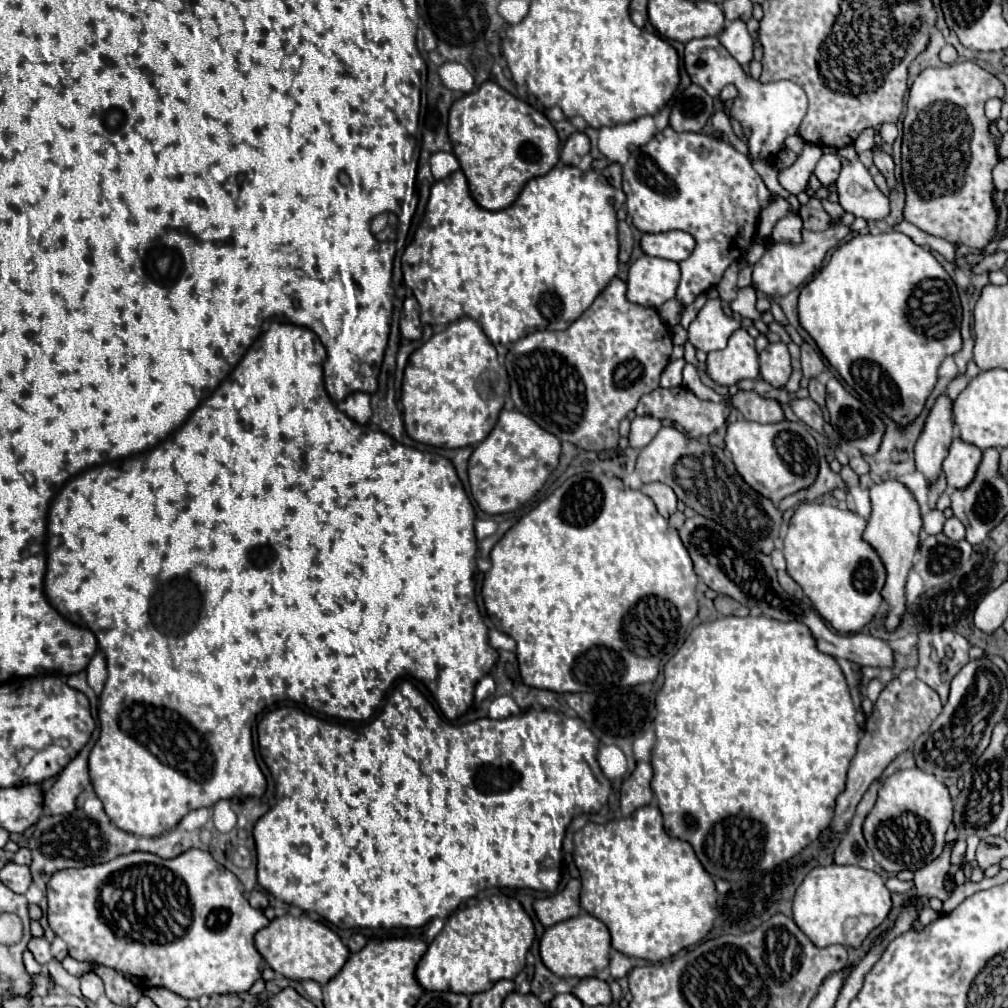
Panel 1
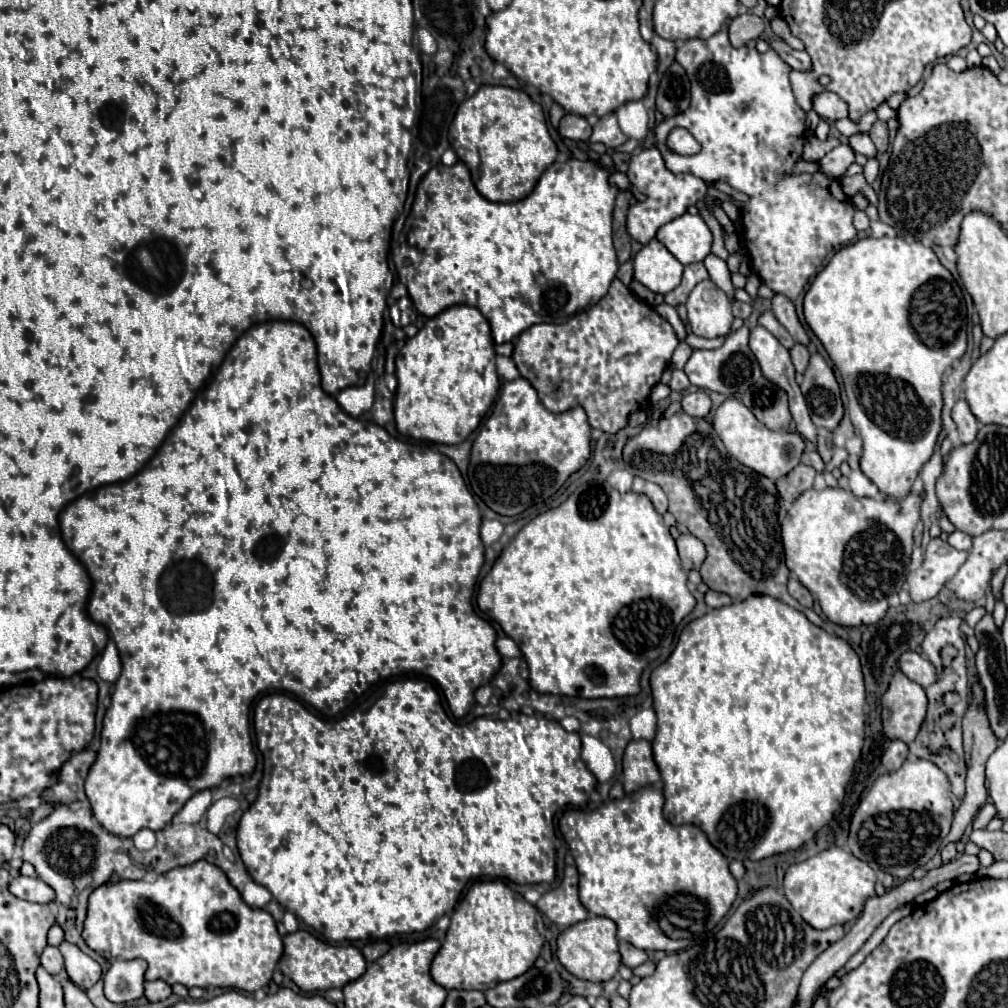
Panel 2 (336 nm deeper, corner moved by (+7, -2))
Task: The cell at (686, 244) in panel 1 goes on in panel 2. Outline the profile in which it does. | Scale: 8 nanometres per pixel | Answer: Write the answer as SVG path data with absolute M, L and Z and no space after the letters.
M682 214L664 224L656 236L684 266L702 262L710 254L712 232L700 216Z

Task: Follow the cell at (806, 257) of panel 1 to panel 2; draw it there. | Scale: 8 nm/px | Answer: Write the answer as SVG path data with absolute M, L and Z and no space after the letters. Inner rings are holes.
M722 30L706 40L692 38L686 40L676 50L676 62L684 66L690 84L692 84L692 102L688 110L666 118L654 128L656 148L660 150L664 164L670 172L680 174L688 172L704 182L722 180L728 182L734 190L744 192L748 202L742 206L742 230L744 230L744 248L750 256L754 274L770 286L776 294L784 294L790 300L796 300L804 290L808 280L816 274L824 258L834 252L838 246L846 246L856 238L856 228L852 216L856 208L852 206L850 196L844 194L840 180L828 178L822 172L816 174L794 174L796 162L802 158L802 148L806 142L806 112L800 110L792 86L790 72L792 68L770 48L768 52L758 52L754 46L734 48L728 40L728 32ZM674 126L684 126L702 146L700 154L678 156L668 150L666 136Z

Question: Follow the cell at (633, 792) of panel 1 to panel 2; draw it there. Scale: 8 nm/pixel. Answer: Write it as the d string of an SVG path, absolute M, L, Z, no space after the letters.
M630 740L624 752L624 790L626 794L656 784L660 780L660 770L652 756L652 744L648 740Z

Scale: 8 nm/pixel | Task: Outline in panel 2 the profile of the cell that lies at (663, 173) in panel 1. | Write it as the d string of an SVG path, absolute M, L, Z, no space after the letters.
M656 148L642 150L636 156L632 156L626 174L634 190L646 196L646 200L630 206L628 210L628 234L640 244L648 242L648 230L658 230L660 226L672 222L672 216L682 216L688 210L688 206L700 202L706 194L704 180L692 174L672 174L670 170L666 170L662 154Z

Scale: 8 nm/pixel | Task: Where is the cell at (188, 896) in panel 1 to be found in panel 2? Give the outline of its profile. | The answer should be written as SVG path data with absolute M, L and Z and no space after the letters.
M206 860L158 874L152 882L124 880L96 888L88 900L88 916L82 936L86 944L96 952L106 952L114 958L126 960L146 960L146 980L162 978L170 986L180 982L186 988L220 986L256 992L272 980L274 968L284 952L274 918L266 910L254 910L248 906L238 890L228 882L226 874Z

